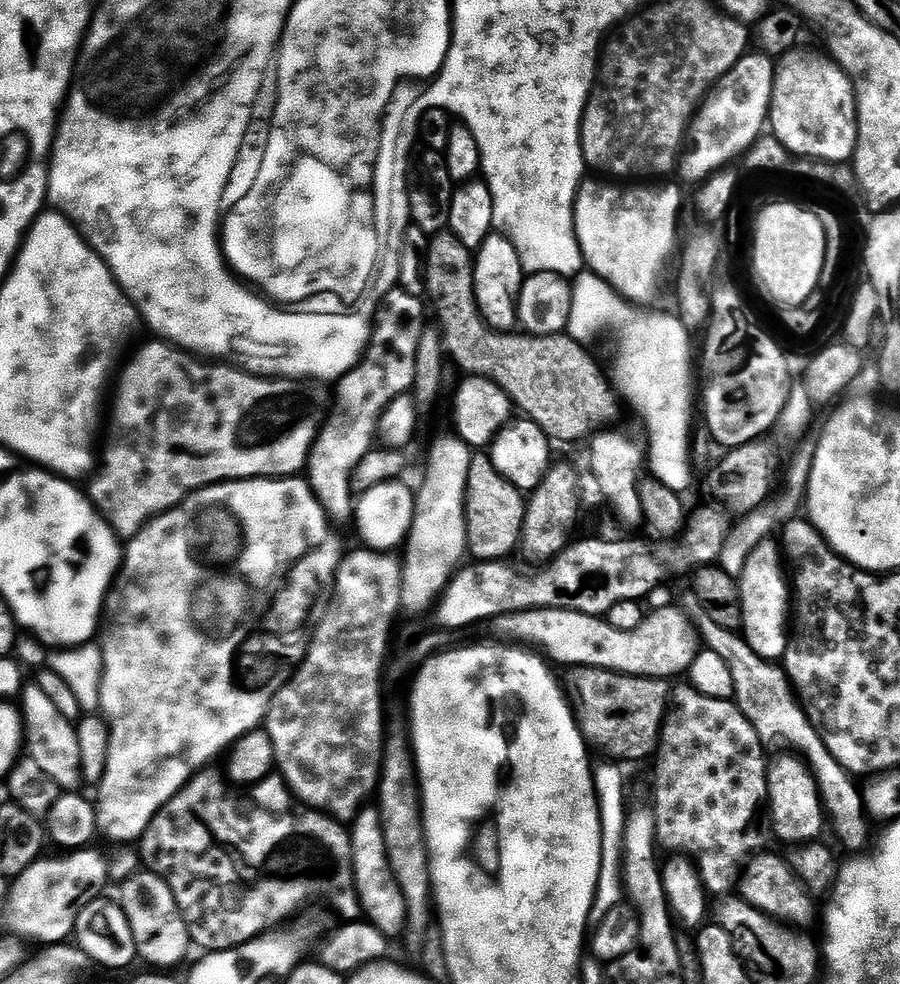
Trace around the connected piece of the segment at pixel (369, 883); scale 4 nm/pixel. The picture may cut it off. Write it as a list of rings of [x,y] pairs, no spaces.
[[[361,807],[356,813],[356,819],[350,824],[356,893],[360,899],[363,919],[373,924],[382,935],[395,938],[396,935],[399,937],[404,930],[406,898],[402,898],[402,890],[394,878],[394,870],[390,868],[390,858],[386,852],[386,838],[379,811],[375,807],[368,807]]]

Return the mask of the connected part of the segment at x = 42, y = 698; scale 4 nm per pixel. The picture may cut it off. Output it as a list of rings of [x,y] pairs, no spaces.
[[[36,682],[27,683],[21,689],[20,702],[22,702],[22,706],[20,705],[22,727],[27,745],[30,744],[29,757],[32,757],[40,769],[57,783],[61,791],[75,791],[78,788],[76,786],[80,786],[82,782],[81,755],[75,725],[62,716]]]

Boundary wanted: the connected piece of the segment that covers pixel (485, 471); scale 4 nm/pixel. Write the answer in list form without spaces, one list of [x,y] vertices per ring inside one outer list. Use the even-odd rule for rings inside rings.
[[[484,454],[473,455],[470,462],[470,478],[466,486],[466,530],[468,552],[477,561],[502,560],[511,557],[516,547],[521,547],[526,532],[526,496]]]

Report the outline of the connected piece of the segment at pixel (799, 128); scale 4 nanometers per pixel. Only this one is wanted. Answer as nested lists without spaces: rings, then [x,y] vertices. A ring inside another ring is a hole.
[[[793,50],[779,57],[776,64],[776,80],[771,85],[770,132],[795,156],[804,156],[808,160],[824,160],[827,164],[842,164],[851,161],[856,155],[858,142],[858,118],[856,117],[856,95],[852,89],[852,80],[844,69],[832,60],[811,60],[808,56],[799,56]]]

